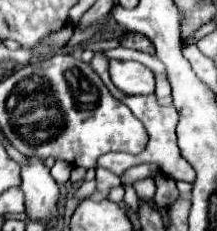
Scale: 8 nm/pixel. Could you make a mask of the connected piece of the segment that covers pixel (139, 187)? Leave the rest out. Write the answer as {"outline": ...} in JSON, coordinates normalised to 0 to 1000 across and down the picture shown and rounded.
{"outline":[[[668,771],[650,788],[622,788],[613,805],[650,857],[705,857],[714,848],[714,779],[705,771]]]}

